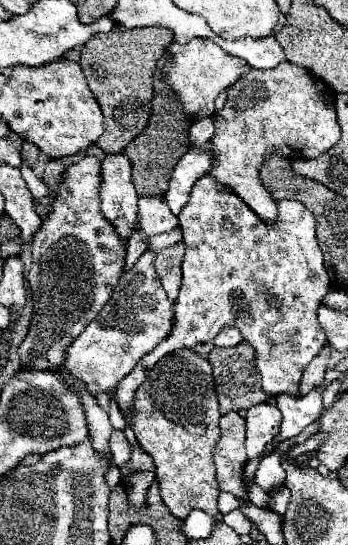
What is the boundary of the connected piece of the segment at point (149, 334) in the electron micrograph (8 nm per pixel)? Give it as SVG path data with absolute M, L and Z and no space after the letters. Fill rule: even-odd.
M145 252L137 264L123 272L119 278L111 300L103 306L93 322L75 338L75 342L67 350L65 368L83 380L91 394L109 392L115 384L129 374L135 364L149 354L171 330L173 320L173 304L167 300L165 290L157 278L153 266L155 252Z

